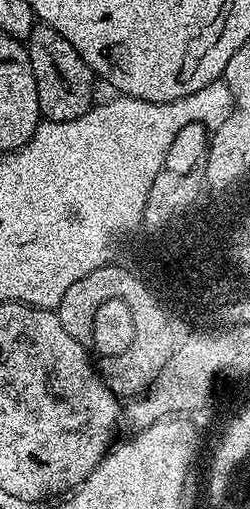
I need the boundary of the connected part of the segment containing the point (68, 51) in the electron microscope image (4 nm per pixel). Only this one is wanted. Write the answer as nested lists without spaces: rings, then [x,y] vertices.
[[[44,24],[34,25],[27,39],[27,49],[31,60],[31,72],[35,76],[35,88],[41,93],[41,103],[46,114],[53,118],[72,118],[88,105],[89,72],[82,66],[83,56],[67,44],[55,28]]]

